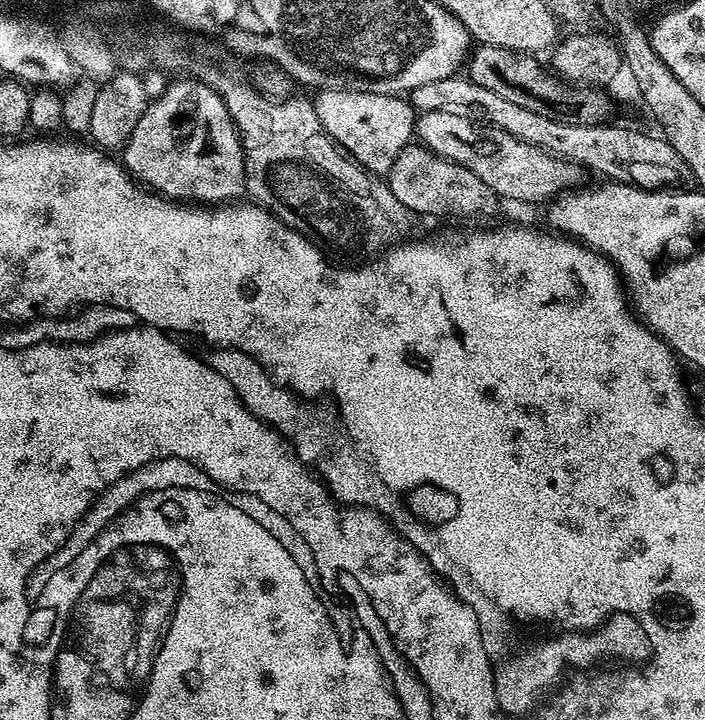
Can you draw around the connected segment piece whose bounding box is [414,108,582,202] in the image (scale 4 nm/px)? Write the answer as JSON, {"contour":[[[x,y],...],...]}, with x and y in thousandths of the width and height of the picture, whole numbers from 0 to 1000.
{"contour":[[[640,150],[596,156],[590,164],[589,193],[611,211],[620,211],[623,217],[631,217],[634,222],[678,242],[691,261],[713,276],[716,272],[721,278],[777,281],[824,254],[821,226],[787,215],[762,200],[736,194],[729,186],[713,183],[696,171],[679,172],[664,161],[668,160]]]}

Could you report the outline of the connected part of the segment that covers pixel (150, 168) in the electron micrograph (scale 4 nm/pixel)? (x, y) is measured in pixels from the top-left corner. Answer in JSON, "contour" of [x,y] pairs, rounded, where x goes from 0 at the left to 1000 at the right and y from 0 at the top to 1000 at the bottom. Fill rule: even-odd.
{"contour":[[[271,108],[272,111],[250,111],[227,135],[217,138],[211,143],[210,150],[196,167],[187,189],[183,190],[179,204],[174,207],[173,222],[183,239],[199,251],[200,257],[209,258],[214,265],[237,272],[251,281],[288,281],[295,286],[306,286],[313,281],[329,281],[336,275],[345,274],[349,267],[349,251],[346,249],[346,203],[342,199],[342,188],[335,172],[329,167],[328,158],[323,156],[323,147],[316,136],[298,118],[291,117],[282,108]]]}

